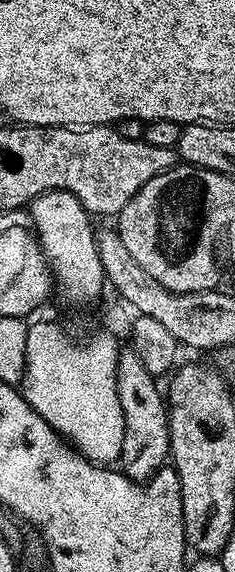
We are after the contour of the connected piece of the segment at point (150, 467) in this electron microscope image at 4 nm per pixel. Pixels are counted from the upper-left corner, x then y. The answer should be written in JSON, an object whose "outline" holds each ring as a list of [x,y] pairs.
{"outline":[[[134,347],[120,348],[117,363],[117,395],[121,399],[121,411],[125,415],[121,472],[130,481],[150,481],[156,471],[163,468],[171,452],[167,402],[164,390],[161,385],[159,389],[155,380],[149,371],[145,371],[145,363],[141,363],[141,358]]]}

